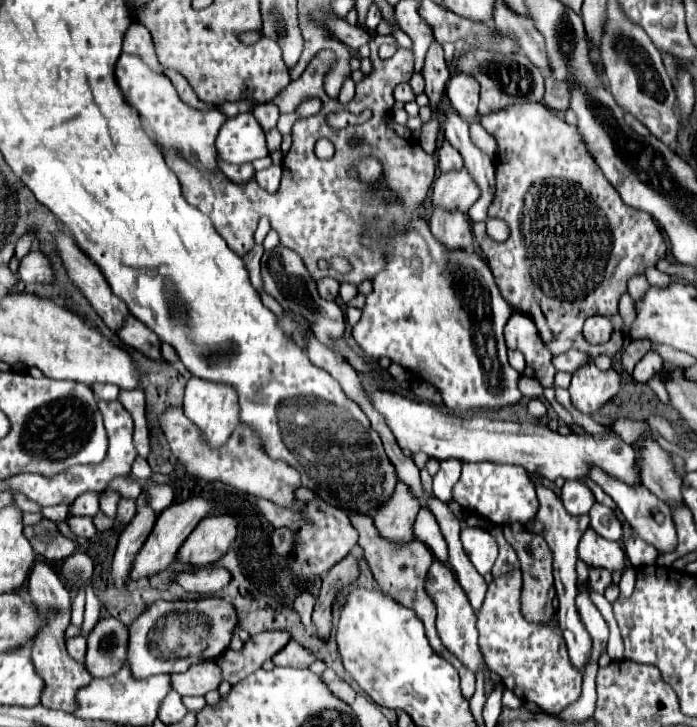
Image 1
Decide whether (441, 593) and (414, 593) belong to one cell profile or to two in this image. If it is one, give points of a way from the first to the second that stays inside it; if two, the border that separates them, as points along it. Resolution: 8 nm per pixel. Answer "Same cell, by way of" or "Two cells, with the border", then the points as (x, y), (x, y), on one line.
Two cells, with the border (433, 559), (432, 566), (428, 573), (426, 573), (425, 588), (436, 604), (436, 629), (439, 638), (448, 648)

